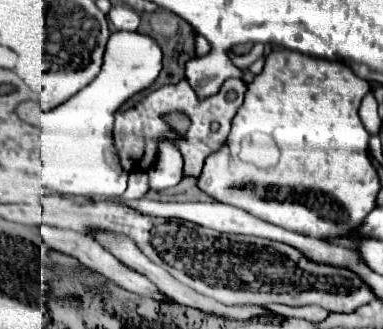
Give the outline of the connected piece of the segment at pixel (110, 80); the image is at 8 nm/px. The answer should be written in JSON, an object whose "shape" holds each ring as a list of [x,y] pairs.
{"shape":[[[113,32],[109,36],[99,76],[65,104],[43,112],[33,102],[23,102],[17,114],[39,130],[35,154],[39,158],[37,176],[49,192],[81,196],[121,196],[127,190],[127,172],[123,172],[113,148],[111,128],[115,110],[133,94],[149,88],[161,72],[163,52],[159,44],[139,32]]]}

